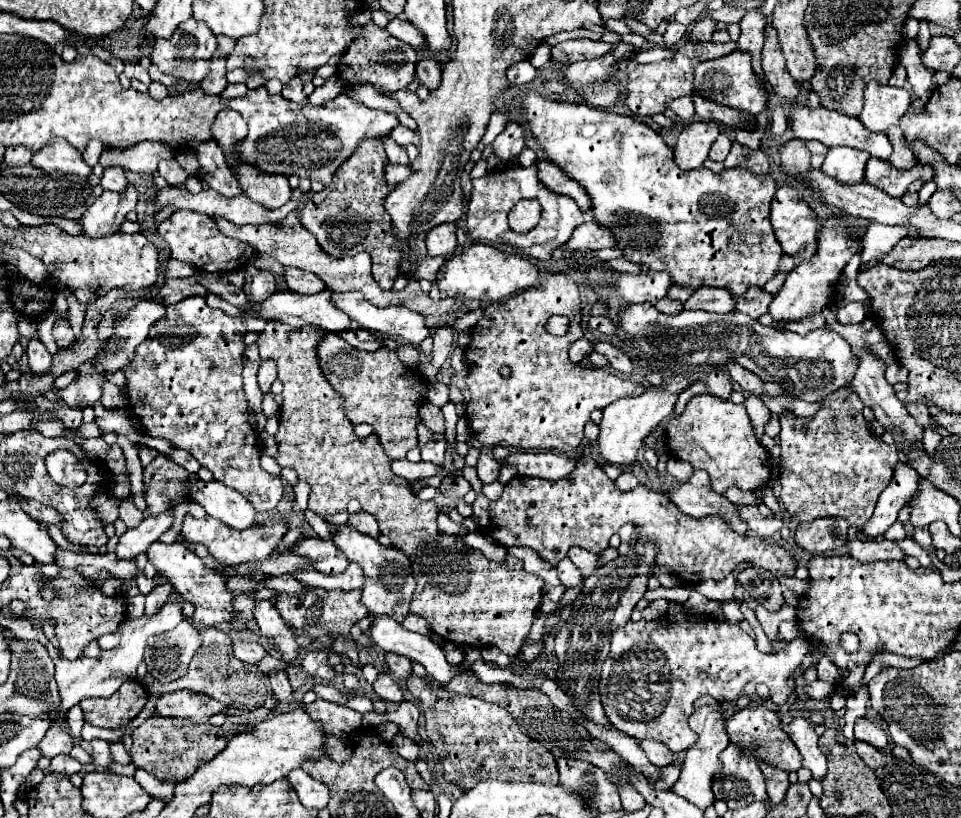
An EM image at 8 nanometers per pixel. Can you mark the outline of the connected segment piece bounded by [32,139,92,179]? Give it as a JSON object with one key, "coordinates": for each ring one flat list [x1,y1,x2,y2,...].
{"coordinates":[[54,139,50,145,38,151,32,157,32,165,42,171,58,171,64,175,78,175,82,179,92,173,92,169,84,163,82,155,74,151,64,139]]}

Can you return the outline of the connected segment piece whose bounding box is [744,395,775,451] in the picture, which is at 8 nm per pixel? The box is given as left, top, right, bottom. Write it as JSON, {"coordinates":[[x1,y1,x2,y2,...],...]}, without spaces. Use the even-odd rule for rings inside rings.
{"coordinates":[[750,395,746,401,744,401,744,407,750,415,750,421,752,421,752,427,754,427,754,433,758,437,758,441,767,450,770,451,774,447,774,440,768,440,768,436,765,434,766,423,770,421,770,409,754,395]]}

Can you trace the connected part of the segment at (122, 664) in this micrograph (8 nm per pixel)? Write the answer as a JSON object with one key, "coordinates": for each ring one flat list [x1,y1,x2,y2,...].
{"coordinates":[[168,599,164,603,164,607,158,609,150,617,144,615,140,619,126,619,120,625,122,627,120,645,114,647,112,651,102,651,98,659,80,657,76,661,66,661,66,659,58,657,54,663,56,663,56,683,58,683,58,691,62,695,60,709,68,711,70,707,78,705,80,699,84,699,84,697,110,697,124,681,136,679,136,669,144,661,144,651,148,647,148,639,176,627,176,623,180,623,184,619,184,613,182,613,184,603,186,603,184,599,180,599,180,601]]}

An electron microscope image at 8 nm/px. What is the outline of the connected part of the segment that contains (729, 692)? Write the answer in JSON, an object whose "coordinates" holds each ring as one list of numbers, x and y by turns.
{"coordinates":[[666,613,666,617,656,621,628,621,624,627,612,633,610,655,602,667,600,699,610,723,618,731,632,735,634,739,658,739,666,743,672,751,686,751,696,741,696,733,688,727,688,717,692,715,692,703,698,697,710,695,720,703,734,701,742,693,744,685,764,683,768,685,770,698,776,705,792,706,798,694,786,685,786,681,790,673,802,663,802,659,804,639,790,641,790,645,780,653,762,653,758,651,754,639,748,633,744,633,738,625,718,619,706,621,706,617,696,617,688,613]]}

